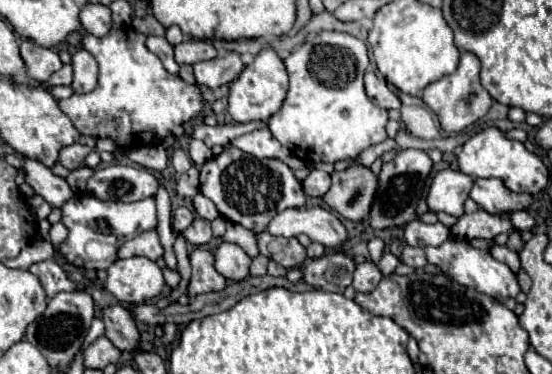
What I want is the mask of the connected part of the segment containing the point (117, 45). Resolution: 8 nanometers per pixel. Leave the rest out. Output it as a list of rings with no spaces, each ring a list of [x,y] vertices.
[[[125,27],[111,31],[105,37],[87,35],[83,39],[87,49],[99,63],[97,87],[89,93],[73,95],[59,101],[59,109],[71,119],[81,135],[113,139],[123,149],[137,149],[141,145],[159,145],[173,135],[183,141],[187,125],[197,119],[205,107],[197,85],[185,83],[179,75],[169,73],[161,59],[145,47],[145,35]]]

